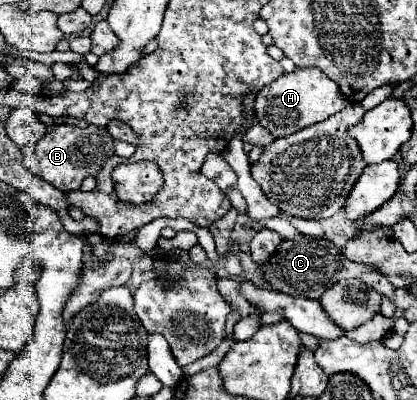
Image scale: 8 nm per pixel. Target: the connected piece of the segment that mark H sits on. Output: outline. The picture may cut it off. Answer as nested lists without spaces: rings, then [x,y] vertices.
[[[296,69],[266,85],[254,101],[256,121],[270,131],[272,137],[286,137],[304,127],[320,123],[330,115],[342,111],[348,105],[346,97],[338,91],[338,85],[318,69]]]

